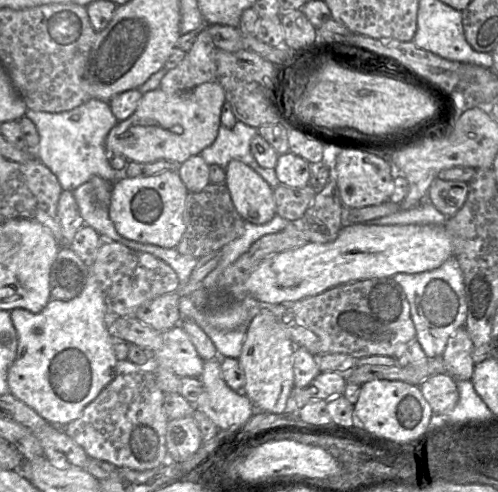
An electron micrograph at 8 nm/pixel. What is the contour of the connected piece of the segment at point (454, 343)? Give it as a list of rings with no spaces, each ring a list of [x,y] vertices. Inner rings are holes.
[[[464,326],[448,339],[442,358],[446,373],[456,381],[471,380],[474,371],[473,342]]]

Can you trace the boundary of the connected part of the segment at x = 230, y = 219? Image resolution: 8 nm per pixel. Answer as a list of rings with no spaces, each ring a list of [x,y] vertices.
[[[209,183],[200,192],[188,192],[185,205],[185,231],[176,246],[177,251],[186,256],[200,258],[220,249],[240,237],[245,221],[233,205],[226,184]]]

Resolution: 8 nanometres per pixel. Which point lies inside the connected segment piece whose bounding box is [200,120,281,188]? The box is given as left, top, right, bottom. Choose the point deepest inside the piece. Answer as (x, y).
(232, 143)

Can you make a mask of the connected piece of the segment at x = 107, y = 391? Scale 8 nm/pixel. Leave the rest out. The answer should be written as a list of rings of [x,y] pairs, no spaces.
[[[128,359],[118,360],[114,379],[85,406],[81,415],[62,429],[87,454],[88,457],[109,462],[117,468],[145,471],[168,461],[166,428],[168,418],[163,409],[164,392],[158,387],[154,365],[140,366]]]

